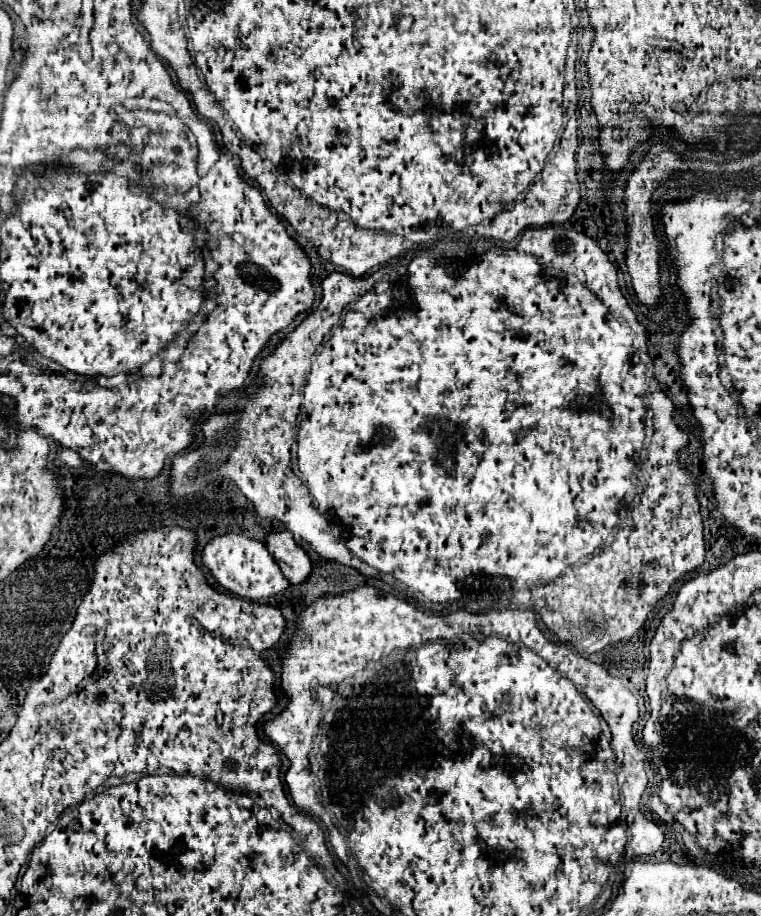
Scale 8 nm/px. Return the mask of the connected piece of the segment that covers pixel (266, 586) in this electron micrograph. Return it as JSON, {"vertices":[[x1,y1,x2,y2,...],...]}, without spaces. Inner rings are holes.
{"vertices":[[226,534,220,538,214,538,202,554,204,566,212,572,214,580,226,590,232,592,240,598,248,600,264,600,270,596,276,596,278,592,286,590,290,582,284,578,282,570,274,562,272,554,268,554,268,548,260,540,252,540,246,536,236,536,236,534],[214,542,214,546,212,546]]}

